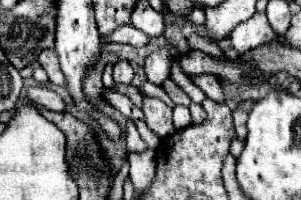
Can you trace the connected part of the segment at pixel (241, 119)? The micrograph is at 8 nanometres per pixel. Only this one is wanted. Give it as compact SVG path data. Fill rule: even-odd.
M244 101L234 111L234 129L236 129L236 137L240 141L246 139L246 119L248 119L248 113L250 113L252 105L254 105L254 101Z

